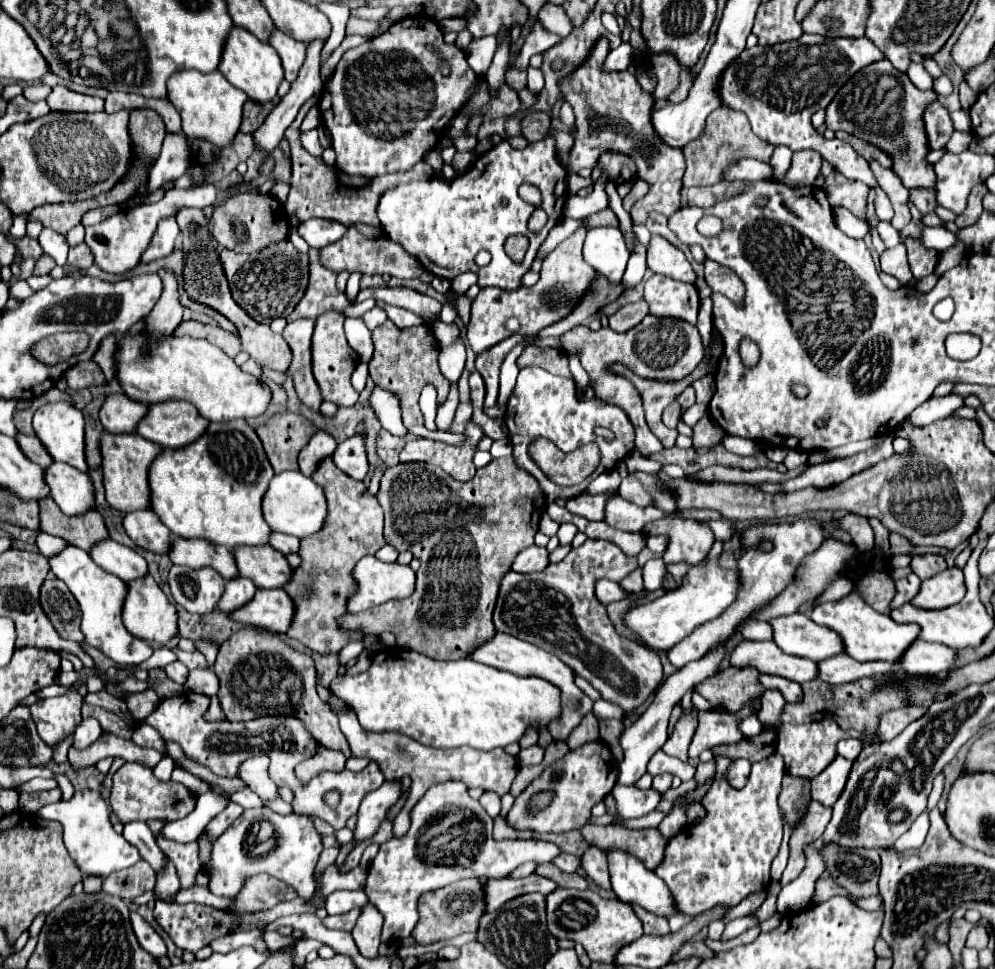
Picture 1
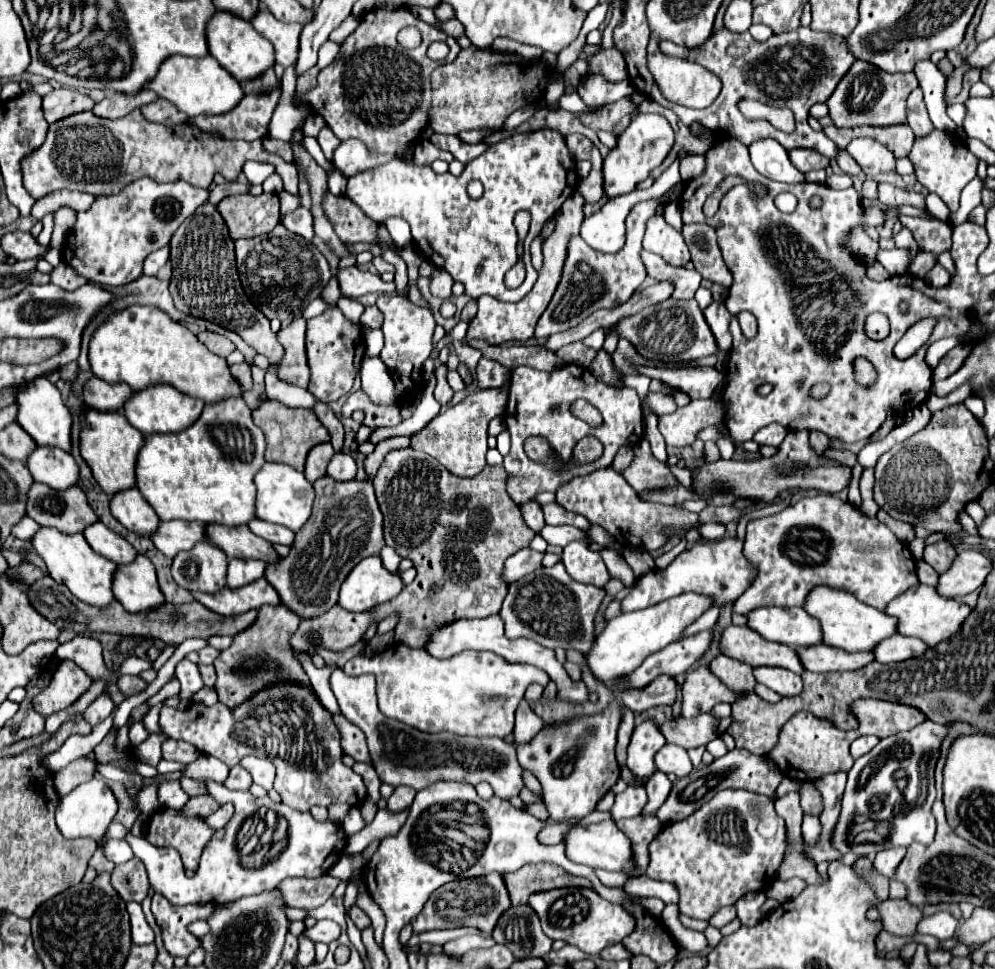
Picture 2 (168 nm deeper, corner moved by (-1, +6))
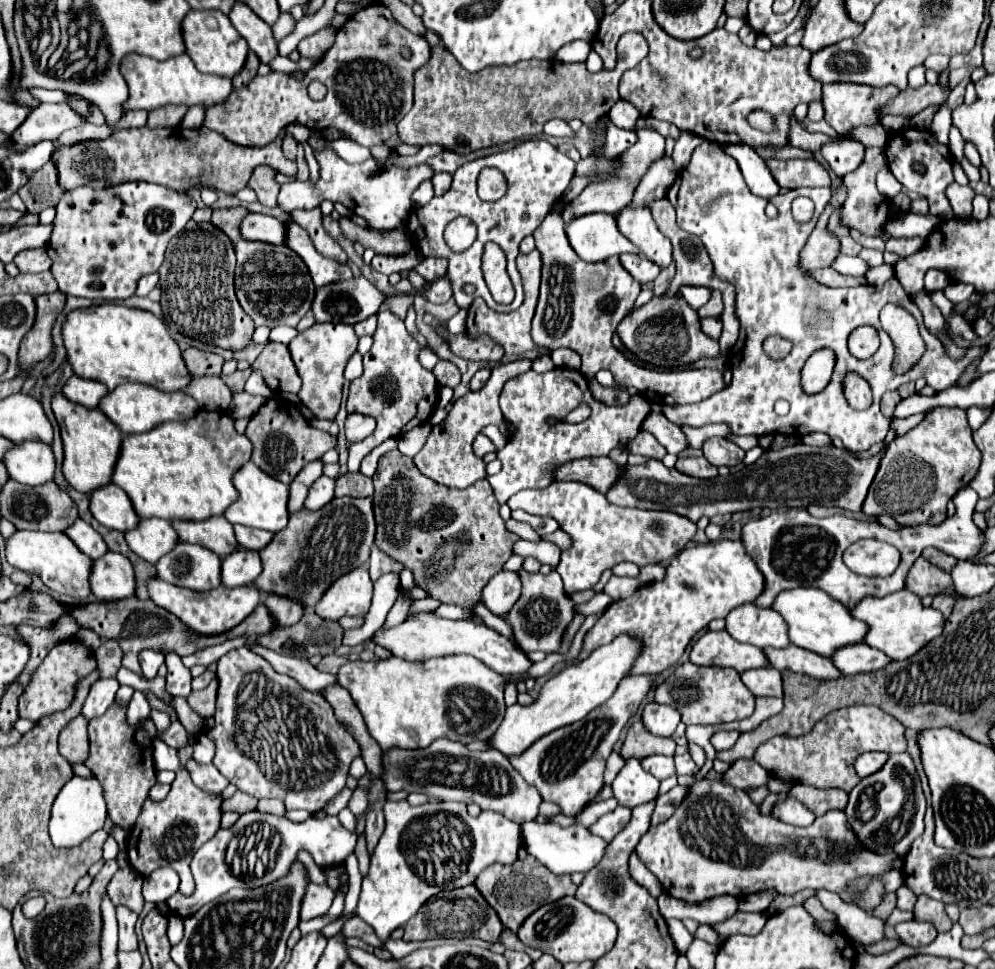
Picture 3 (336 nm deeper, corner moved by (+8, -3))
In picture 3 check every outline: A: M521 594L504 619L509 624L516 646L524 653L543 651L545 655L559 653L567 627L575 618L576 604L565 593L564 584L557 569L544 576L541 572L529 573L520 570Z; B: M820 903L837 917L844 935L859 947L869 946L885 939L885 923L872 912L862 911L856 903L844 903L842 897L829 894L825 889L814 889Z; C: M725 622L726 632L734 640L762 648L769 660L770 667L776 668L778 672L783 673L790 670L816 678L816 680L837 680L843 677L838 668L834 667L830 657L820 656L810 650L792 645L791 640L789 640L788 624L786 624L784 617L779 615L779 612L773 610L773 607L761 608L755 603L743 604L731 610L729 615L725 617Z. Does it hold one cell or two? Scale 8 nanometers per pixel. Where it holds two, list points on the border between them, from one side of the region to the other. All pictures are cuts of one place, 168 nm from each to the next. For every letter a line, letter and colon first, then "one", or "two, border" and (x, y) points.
A: one
B: one
C: two, border (791, 645), (780, 648), (765, 647), (763, 649)

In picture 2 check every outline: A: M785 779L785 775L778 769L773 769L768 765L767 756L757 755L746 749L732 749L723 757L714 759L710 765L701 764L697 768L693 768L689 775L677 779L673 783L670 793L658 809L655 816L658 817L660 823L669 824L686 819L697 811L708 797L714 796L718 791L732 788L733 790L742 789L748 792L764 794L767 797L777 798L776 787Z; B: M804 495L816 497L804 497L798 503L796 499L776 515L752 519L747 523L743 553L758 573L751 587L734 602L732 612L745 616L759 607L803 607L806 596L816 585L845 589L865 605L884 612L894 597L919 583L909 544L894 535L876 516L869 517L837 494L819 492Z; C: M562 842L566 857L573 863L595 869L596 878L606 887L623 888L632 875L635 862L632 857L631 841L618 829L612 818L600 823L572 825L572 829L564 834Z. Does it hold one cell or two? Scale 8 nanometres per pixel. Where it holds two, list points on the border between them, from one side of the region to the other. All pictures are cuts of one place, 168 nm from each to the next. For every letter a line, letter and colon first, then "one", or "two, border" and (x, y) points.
A: one
B: one
C: two, border (595, 870), (598, 867), (608, 871), (622, 871), (629, 875)

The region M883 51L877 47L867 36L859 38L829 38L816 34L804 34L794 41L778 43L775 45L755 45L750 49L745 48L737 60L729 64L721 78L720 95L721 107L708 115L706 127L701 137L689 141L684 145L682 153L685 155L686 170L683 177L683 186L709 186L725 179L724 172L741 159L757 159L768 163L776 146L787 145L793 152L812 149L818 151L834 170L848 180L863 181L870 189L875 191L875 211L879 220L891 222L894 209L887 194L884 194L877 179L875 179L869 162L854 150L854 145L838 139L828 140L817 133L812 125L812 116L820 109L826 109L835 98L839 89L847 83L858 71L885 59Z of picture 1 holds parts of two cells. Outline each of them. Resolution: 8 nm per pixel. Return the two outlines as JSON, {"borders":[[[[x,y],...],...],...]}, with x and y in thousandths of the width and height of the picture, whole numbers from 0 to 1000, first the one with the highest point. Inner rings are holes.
{"borders":[[[[808,35],[798,42],[782,44],[779,46],[759,46],[754,51],[749,50],[741,62],[733,66],[725,80],[724,98],[726,107],[732,108],[734,112],[744,114],[749,117],[755,128],[755,134],[761,141],[776,148],[779,151],[791,150],[797,157],[816,154],[822,156],[827,164],[830,164],[838,175],[850,183],[852,186],[867,187],[874,195],[879,197],[879,218],[883,227],[895,229],[898,216],[891,200],[888,200],[881,185],[879,185],[873,167],[858,155],[858,150],[842,143],[832,144],[821,137],[816,129],[816,120],[824,112],[830,112],[839,101],[843,92],[851,86],[862,73],[876,67],[881,63],[889,61],[887,53],[881,49],[871,37],[863,39],[833,39],[820,35]]],[[[725,107],[725,110],[712,119],[705,141],[692,146],[691,150],[685,153],[689,166],[686,192],[713,192],[726,188],[729,185],[728,178],[735,169],[752,163],[772,168],[779,153],[779,150],[757,137],[754,125],[747,115],[734,112],[732,108]]]]}

